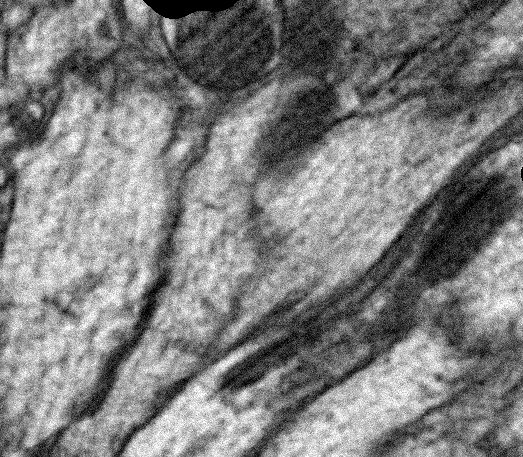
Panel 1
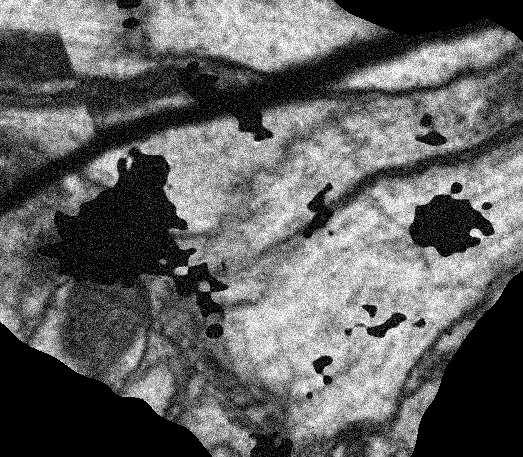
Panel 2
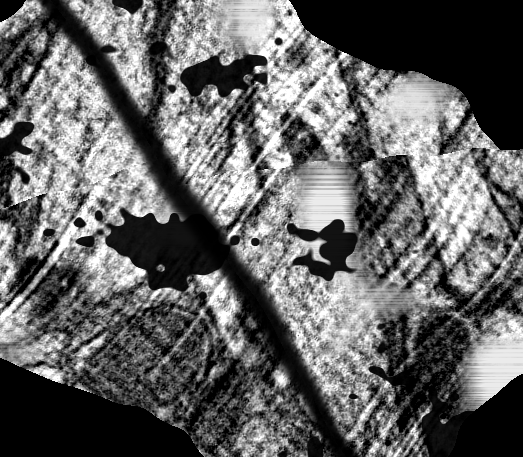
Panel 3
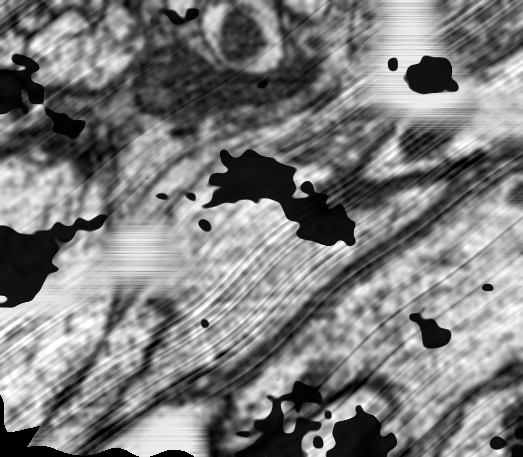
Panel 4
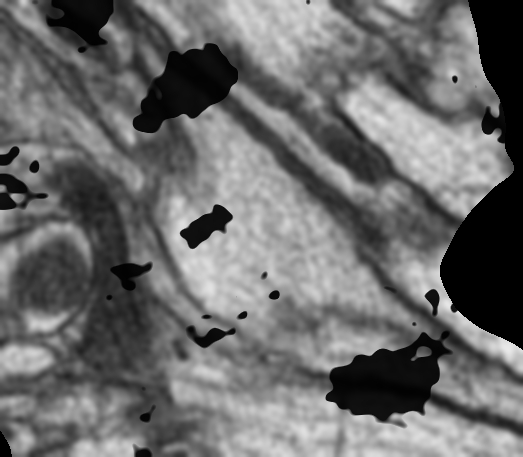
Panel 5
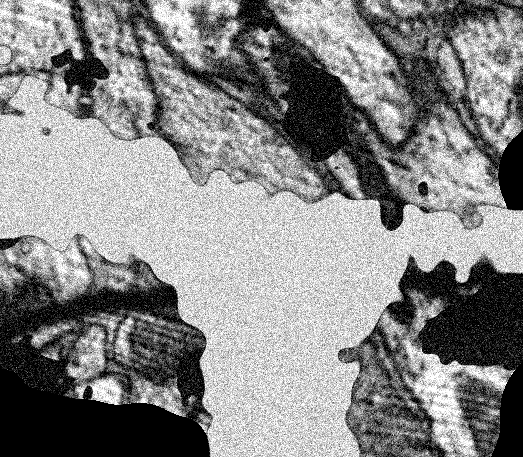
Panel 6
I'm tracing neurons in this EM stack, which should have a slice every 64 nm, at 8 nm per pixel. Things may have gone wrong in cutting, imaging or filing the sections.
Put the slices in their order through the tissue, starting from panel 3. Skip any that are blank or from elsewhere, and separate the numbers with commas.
3, 1, 2, 6, 5, 4

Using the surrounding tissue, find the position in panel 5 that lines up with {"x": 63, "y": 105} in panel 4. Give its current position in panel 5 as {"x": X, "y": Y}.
{"x": 171, "y": 423}

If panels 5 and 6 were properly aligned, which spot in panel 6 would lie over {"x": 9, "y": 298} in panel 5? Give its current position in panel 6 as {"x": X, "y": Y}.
{"x": 146, "y": 371}

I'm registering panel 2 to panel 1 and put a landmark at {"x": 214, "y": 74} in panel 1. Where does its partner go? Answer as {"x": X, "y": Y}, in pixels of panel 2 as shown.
{"x": 129, "y": 293}

